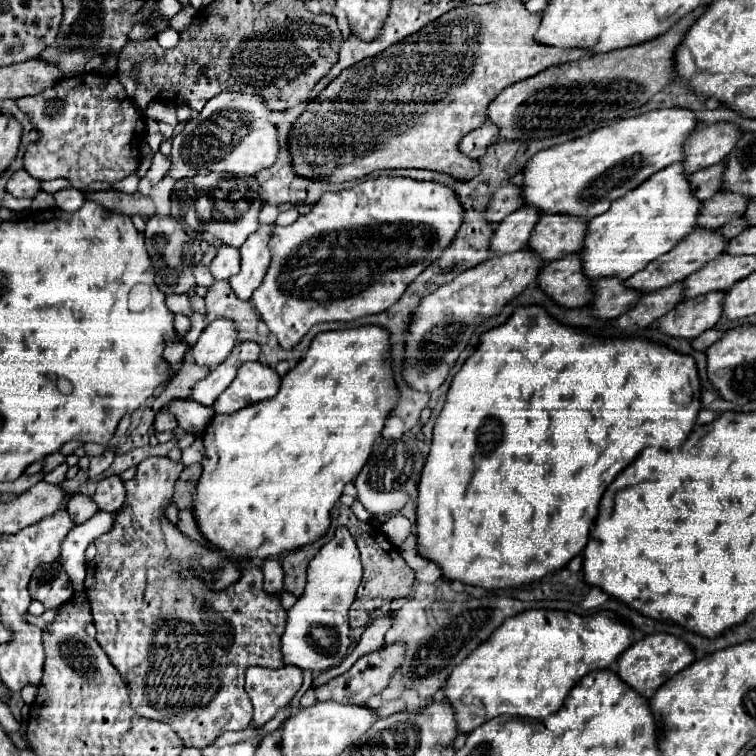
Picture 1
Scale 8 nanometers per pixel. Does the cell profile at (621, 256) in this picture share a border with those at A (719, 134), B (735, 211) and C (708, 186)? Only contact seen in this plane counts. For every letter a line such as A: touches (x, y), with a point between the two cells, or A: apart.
A: touches (682, 170)
B: touches (697, 214)
C: touches (692, 190)

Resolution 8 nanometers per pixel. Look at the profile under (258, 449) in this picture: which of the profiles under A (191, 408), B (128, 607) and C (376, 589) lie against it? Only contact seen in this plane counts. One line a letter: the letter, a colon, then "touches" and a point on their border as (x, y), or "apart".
A: touches (208, 425)
B: touches (215, 564)
C: touches (330, 513)

